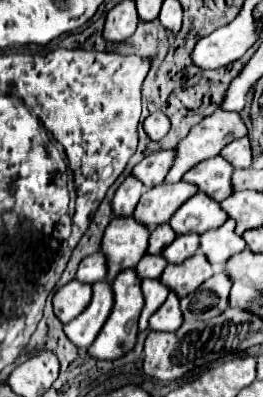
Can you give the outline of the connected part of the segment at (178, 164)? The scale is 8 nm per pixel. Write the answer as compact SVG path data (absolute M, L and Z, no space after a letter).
M215 110L215 114L203 118L179 144L177 144L177 158L175 158L175 166L169 170L165 182L173 184L179 182L183 178L185 172L189 172L193 166L197 166L199 162L217 156L229 142L247 136L247 126L241 120L241 116L237 112L227 112L227 110Z

